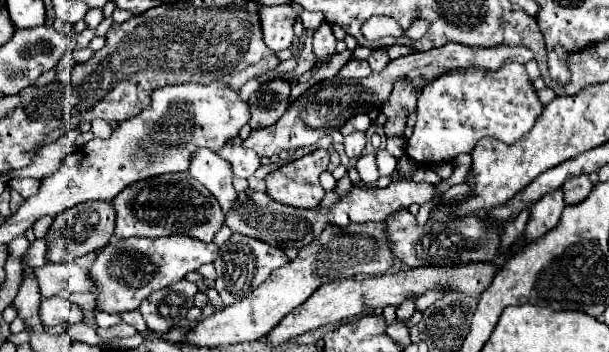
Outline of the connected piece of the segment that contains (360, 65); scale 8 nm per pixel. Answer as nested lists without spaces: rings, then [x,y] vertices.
[[[352,58],[348,64],[344,64],[342,66],[342,70],[338,72],[338,76],[344,80],[344,78],[364,78],[364,76],[368,76],[372,70],[370,70],[370,66],[368,66],[368,62],[366,60],[356,60],[356,58]]]

